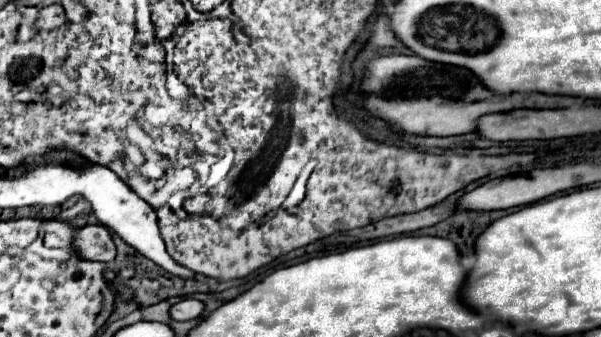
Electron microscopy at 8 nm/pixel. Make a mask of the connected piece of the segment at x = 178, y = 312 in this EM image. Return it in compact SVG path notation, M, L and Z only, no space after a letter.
M188 298L188 300L180 300L178 304L174 304L170 308L170 316L174 320L196 320L200 318L204 312L204 304L200 300Z

